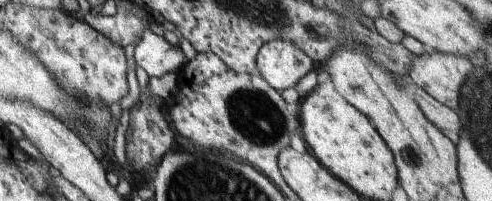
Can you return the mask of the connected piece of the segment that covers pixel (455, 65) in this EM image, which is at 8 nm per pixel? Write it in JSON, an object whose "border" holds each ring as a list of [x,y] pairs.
{"border":[[[429,50],[414,55],[408,74],[436,101],[457,112],[462,84],[472,72],[471,61],[463,55]]]}

